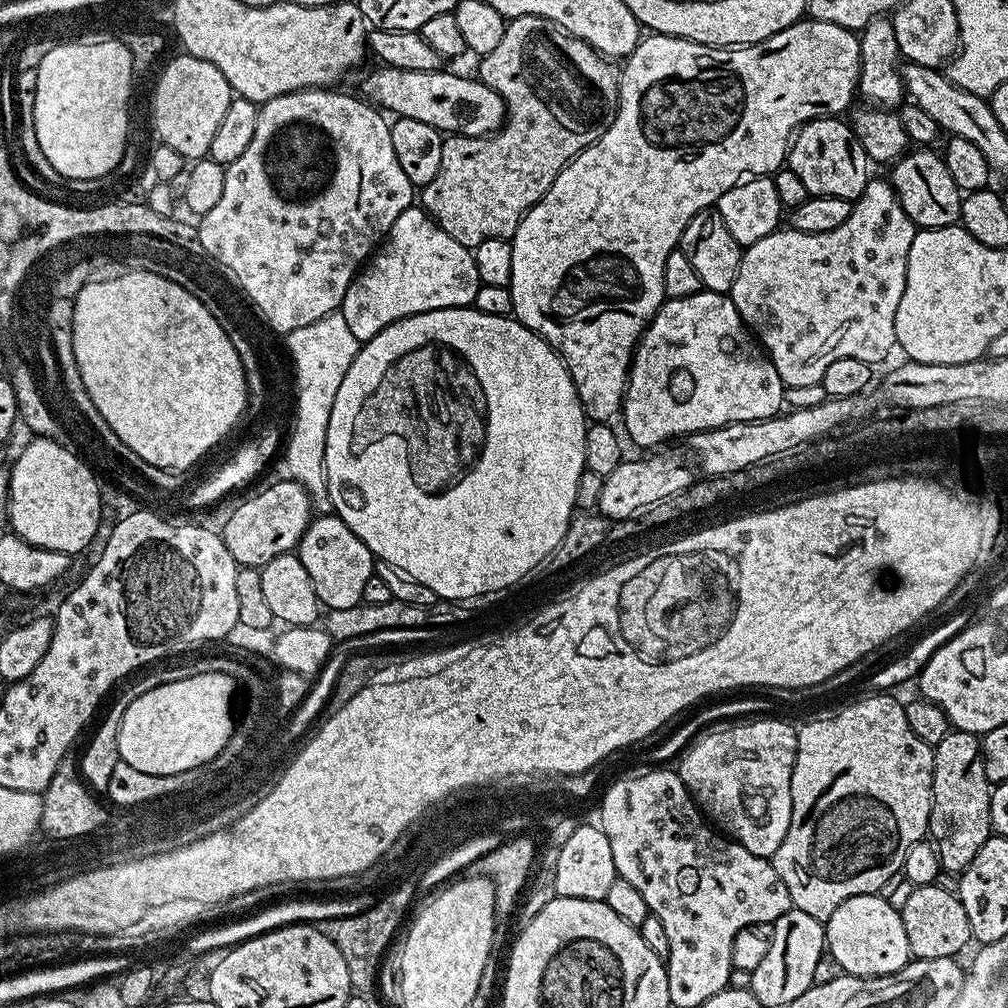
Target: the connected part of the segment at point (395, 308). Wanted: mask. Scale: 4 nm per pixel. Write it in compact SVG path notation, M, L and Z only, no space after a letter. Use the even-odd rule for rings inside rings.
M423 207L402 210L388 235L350 282L338 311L346 318L354 338L363 342L374 338L378 330L414 314L475 305L481 283L472 253L473 249L462 246L462 242L454 242Z

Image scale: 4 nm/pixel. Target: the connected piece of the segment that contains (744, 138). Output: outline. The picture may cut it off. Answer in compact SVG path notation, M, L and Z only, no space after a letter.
M801 18L795 24L786 26L786 30L757 44L742 44L735 48L713 48L711 44L699 44L693 40L684 40L681 36L648 34L626 57L620 68L620 104L616 107L614 122L589 148L578 153L561 170L558 178L554 178L554 186L550 186L544 197L526 213L511 238L510 282L507 288L512 295L512 316L531 332L537 332L564 359L578 390L585 416L596 422L608 422L613 419L611 416L615 412L617 415L621 411L633 351L640 341L640 335L666 299L662 286L662 266L666 266L666 258L679 249L682 234L686 226L690 226L690 218L715 206L726 190L738 186L743 180L750 180L754 176L772 176L779 172L785 167L796 131L819 116L839 117L844 111L847 113L853 107L852 99L857 99L859 82L859 35L851 28L811 18Z

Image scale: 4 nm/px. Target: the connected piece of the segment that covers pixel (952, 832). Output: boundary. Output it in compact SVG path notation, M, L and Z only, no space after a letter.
M950 730L942 742L934 745L934 774L930 781L932 785L932 809L928 823L928 836L936 846L941 869L945 873L959 874L974 862L974 854L982 850L982 846L993 835L992 819L990 818L990 802L992 801L993 785L986 778L986 766L982 751L982 740L975 732L957 732Z

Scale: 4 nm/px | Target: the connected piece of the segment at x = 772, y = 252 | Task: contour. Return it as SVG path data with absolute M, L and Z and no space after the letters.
M872 178L869 179L859 200L853 203L850 218L846 218L846 222L842 222L842 226L838 226L835 230L826 230L826 234L806 234L799 232L797 228L784 226L766 234L766 238L758 238L758 242L749 244L743 249L738 266L738 278L734 278L730 295L738 314L744 320L744 325L760 347L768 353L768 359L772 361L774 370L778 370L785 389L801 390L819 384L822 374L826 374L826 366L830 366L837 358L858 358L862 362L876 366L879 365L879 360L884 360L891 354L892 348L894 352L897 347L894 314L898 314L898 302L902 302L902 290L906 290L906 262L910 254L910 242L914 242L917 231L915 222L908 217L906 210L902 210L902 202L897 198L891 183L887 179Z

